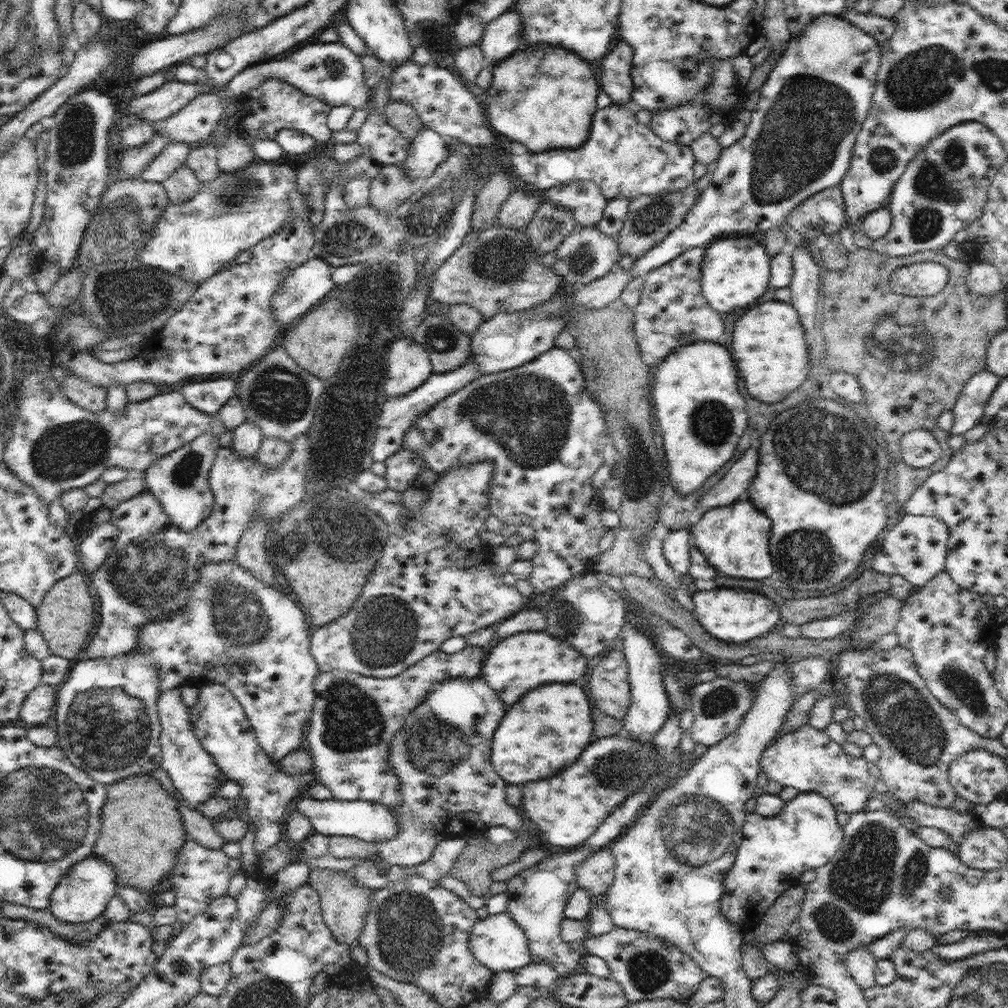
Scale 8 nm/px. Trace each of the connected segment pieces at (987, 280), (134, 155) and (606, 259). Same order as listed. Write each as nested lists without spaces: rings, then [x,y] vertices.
[[[972,259],[969,267],[967,286],[973,294],[991,298],[998,295],[1006,286],[1001,282],[998,268],[988,261]]]
[[[154,133],[154,138],[149,144],[140,148],[126,149],[123,152],[121,171],[129,178],[138,178],[144,170],[154,161],[168,145],[172,144],[170,137]]]
[[[576,225],[574,230],[562,241],[556,251],[554,269],[561,276],[564,283],[589,284],[603,276],[621,260],[620,247],[617,238],[606,235],[598,226]]]

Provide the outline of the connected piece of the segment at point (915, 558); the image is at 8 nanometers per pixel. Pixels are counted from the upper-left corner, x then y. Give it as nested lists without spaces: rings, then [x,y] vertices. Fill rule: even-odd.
[[[913,514],[894,516],[888,535],[883,541],[877,542],[878,546],[870,567],[885,575],[900,574],[915,589],[919,589],[944,571],[946,554],[948,554],[948,538],[950,533],[946,523],[935,516]]]

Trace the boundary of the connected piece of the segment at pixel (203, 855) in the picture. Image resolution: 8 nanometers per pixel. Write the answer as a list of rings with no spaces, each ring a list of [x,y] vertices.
[[[192,838],[186,840],[170,874],[174,886],[172,891],[176,898],[177,920],[184,925],[192,922],[196,915],[207,910],[214,897],[227,894],[230,879],[240,871],[246,872],[240,858],[228,857],[222,849],[205,848]]]

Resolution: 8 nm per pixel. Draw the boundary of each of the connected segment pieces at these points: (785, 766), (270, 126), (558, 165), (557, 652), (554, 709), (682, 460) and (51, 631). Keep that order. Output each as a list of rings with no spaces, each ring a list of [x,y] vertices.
[[[809,722],[794,731],[776,735],[764,749],[759,768],[769,779],[783,787],[797,788],[800,793],[817,792],[830,800],[837,812],[849,815],[866,807],[868,799],[875,795],[876,781],[881,779],[875,763],[863,757],[848,756],[842,745],[832,740],[826,730],[816,729]]]
[[[270,78],[262,82],[260,86],[241,95],[238,100],[241,124],[235,130],[244,132],[249,140],[254,138],[274,140],[279,130],[294,129],[314,137],[317,143],[331,142],[331,130],[327,127],[331,106],[280,78]]]
[[[612,103],[606,108],[596,109],[590,135],[579,148],[562,148],[544,152],[531,152],[524,144],[514,142],[512,146],[513,176],[519,187],[536,190],[539,193],[550,188],[569,184],[576,180],[592,180],[610,200],[616,196],[632,199],[642,195],[654,195],[666,191],[682,191],[695,182],[693,176],[694,157],[691,149],[682,142],[669,142],[656,135],[650,124],[642,124],[635,115],[636,107],[626,103]]]
[[[518,632],[508,636],[494,648],[486,652],[486,660],[483,661],[482,676],[486,684],[498,694],[498,698],[504,704],[518,702],[528,690],[544,684],[544,682],[572,682],[578,680],[586,671],[587,657],[570,646],[564,644],[548,634],[542,632]]]
[[[576,684],[540,686],[534,692],[528,692],[520,704],[514,704],[506,712],[502,722],[498,724],[491,750],[493,770],[510,784],[524,784],[524,782],[534,782],[534,780],[556,776],[568,764],[572,764],[580,758],[584,748],[590,744],[592,726],[594,724],[592,724],[592,716],[590,716],[590,704],[580,686],[576,686]]]
[[[696,342],[687,344],[672,351],[664,362],[661,362],[656,370],[656,382],[652,388],[652,402],[656,410],[658,429],[662,430],[668,468],[670,470],[669,484],[680,494],[688,496],[724,466],[738,444],[738,438],[744,434],[748,423],[748,414],[744,398],[740,396],[736,382],[738,382],[738,370],[730,356],[730,352],[714,342]]]
[[[74,571],[70,576],[58,580],[44,596],[44,600],[35,608],[37,612],[36,629],[48,642],[53,655],[67,660],[76,658],[85,648],[86,636],[94,626],[94,600],[86,586],[84,574]]]

